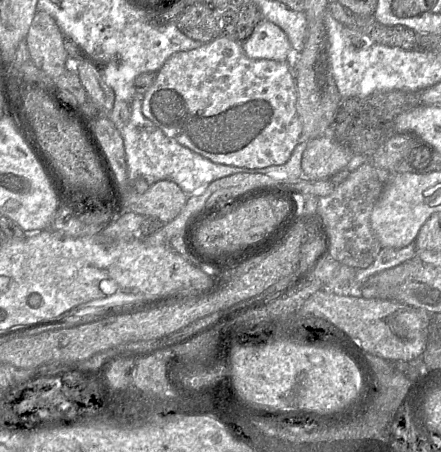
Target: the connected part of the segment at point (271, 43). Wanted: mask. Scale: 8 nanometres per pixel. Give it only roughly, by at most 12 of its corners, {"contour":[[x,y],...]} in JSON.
{"contour":[[262,19],[241,44],[251,59],[292,62],[285,32]]}

